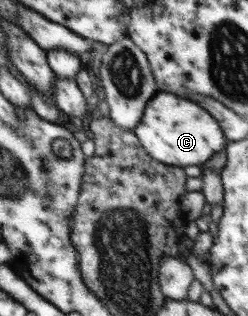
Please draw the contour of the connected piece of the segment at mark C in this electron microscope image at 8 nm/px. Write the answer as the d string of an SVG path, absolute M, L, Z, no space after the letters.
M159 93L147 103L145 113L133 133L154 160L183 169L187 166L201 167L229 143L217 121L205 109L171 93Z

